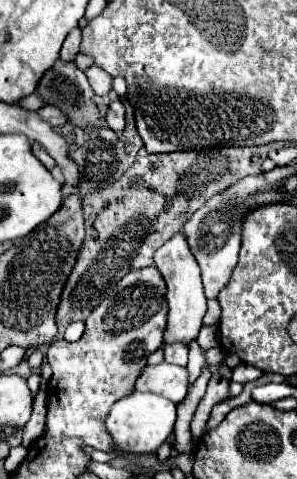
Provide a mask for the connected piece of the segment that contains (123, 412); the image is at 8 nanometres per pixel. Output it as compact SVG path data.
M134 391L128 397L116 401L108 413L106 429L112 435L114 451L102 452L89 447L83 447L83 451L91 460L101 463L112 461L119 453L154 453L172 433L174 421L176 421L176 405L172 401L154 393Z

